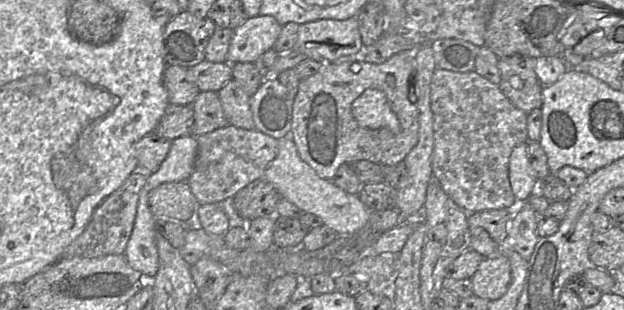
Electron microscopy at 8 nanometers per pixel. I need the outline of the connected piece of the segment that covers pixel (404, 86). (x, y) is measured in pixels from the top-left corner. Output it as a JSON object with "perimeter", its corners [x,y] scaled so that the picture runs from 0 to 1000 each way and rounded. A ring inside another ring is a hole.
{"perimeter":[[[638,168],[614,203],[601,206],[582,194],[577,181],[559,181],[550,190],[519,203],[503,242],[481,261],[468,342],[468,390],[463,442],[471,455],[479,503],[508,565],[532,584],[540,545],[548,529],[566,529],[577,516],[590,516],[607,532],[635,532],[647,516],[668,465],[671,448],[671,355],[667,316],[659,297],[663,187],[660,168]],[[607,287],[619,303],[627,352],[636,371],[643,423],[628,429],[619,413],[593,416],[575,403],[564,368],[564,332],[587,290]]]}

